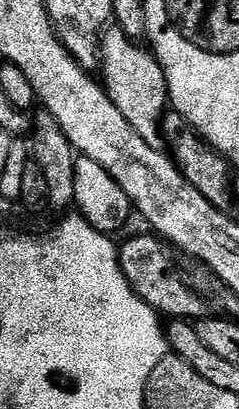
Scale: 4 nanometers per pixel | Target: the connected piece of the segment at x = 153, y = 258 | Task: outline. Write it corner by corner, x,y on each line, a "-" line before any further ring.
148,235
133,236
119,248
121,269
127,282
132,286
133,293
143,298
143,302
150,304
162,317
188,321
200,317
202,315
200,294
179,273
169,272
166,245
156,235

